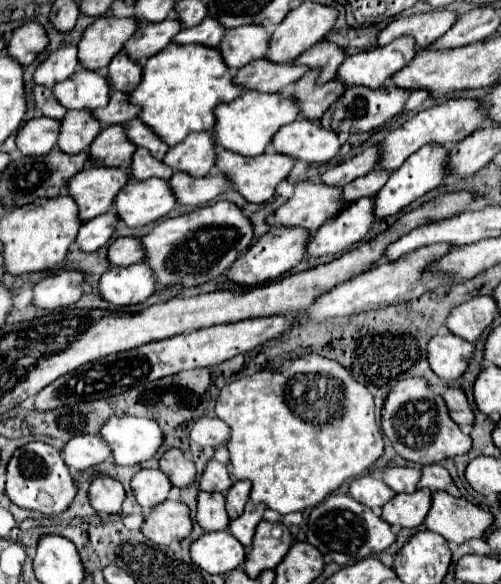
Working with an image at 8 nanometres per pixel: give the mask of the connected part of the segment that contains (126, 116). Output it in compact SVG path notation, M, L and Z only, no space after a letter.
M110 92L108 106L98 108L96 112L92 112L92 118L102 122L104 126L114 126L114 124L130 122L132 118L136 118L138 112L140 112L140 108L136 108L136 106L132 106L128 102L128 94L124 94L124 92Z

